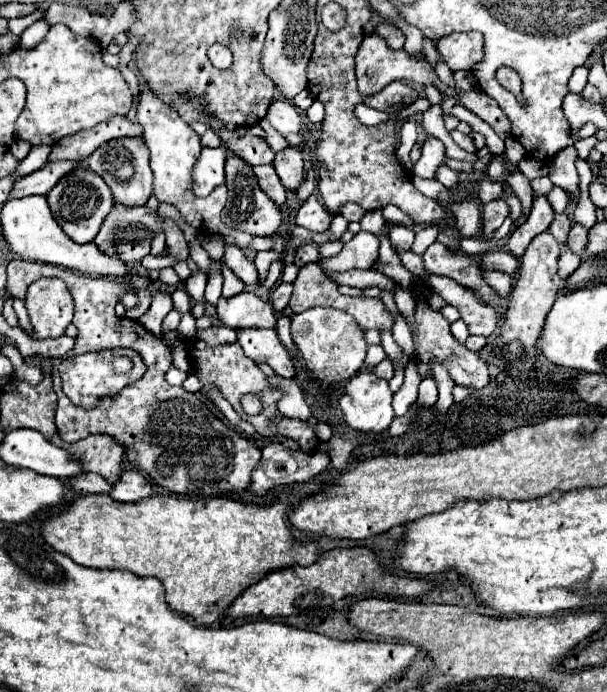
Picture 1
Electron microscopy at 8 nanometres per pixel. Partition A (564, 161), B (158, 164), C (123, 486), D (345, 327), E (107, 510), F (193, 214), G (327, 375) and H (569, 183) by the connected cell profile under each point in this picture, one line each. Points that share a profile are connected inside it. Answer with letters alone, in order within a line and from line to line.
A H
B F
C
D G
E

